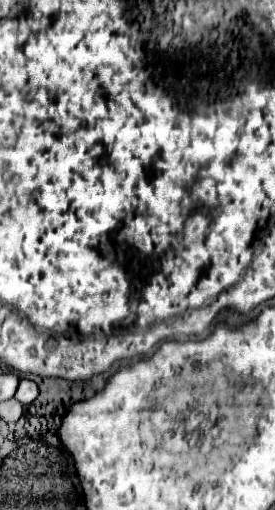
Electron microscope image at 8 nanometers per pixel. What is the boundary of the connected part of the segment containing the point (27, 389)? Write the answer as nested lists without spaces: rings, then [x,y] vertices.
[[[20,379],[20,385],[18,385],[18,391],[16,391],[16,399],[24,405],[32,403],[34,399],[38,397],[38,385],[36,381],[32,379]]]

